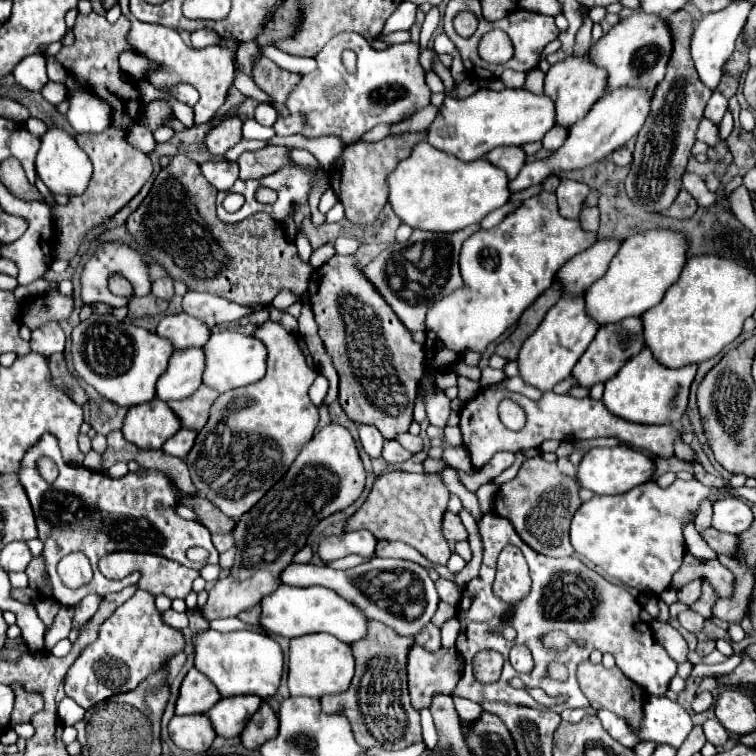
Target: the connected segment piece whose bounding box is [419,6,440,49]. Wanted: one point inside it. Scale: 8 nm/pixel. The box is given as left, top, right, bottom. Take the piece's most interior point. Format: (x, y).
(432, 18)

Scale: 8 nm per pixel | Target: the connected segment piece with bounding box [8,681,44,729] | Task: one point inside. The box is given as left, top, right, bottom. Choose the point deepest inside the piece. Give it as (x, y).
(28, 703)

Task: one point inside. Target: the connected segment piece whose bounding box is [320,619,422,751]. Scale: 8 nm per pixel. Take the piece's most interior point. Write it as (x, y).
(377, 703)

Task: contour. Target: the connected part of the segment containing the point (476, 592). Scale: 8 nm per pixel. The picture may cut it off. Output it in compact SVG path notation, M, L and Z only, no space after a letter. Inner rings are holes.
M486 513L480 519L480 535L484 541L484 559L480 567L480 575L474 577L462 593L460 605L458 605L458 621L460 621L460 635L456 641L456 649L464 657L464 671L462 679L458 681L458 693L462 691L460 697L466 697L470 701L506 701L506 703L516 703L516 705L526 705L526 707L536 707L536 709L548 709L532 699L528 689L540 687L544 689L550 697L558 695L568 695L566 705L554 707L554 711L560 709L586 709L590 707L586 699L580 699L580 689L576 687L576 665L588 657L584 653L592 653L592 649L600 649L602 653L612 653L616 659L616 665L622 669L626 677L630 677L634 683L642 685L650 695L664 697L668 691L668 685L672 677L676 675L676 663L670 659L666 649L658 645L658 641L652 635L652 629L648 623L640 621L638 617L638 601L620 585L614 585L600 577L596 571L588 569L576 555L572 557L562 557L562 559L552 559L546 555L540 555L532 549L526 547L526 543L516 535L512 523L508 519L502 519L498 515ZM506 545L516 545L524 553L528 567L530 567L530 577L532 577L532 599L530 603L518 603L518 605L508 605L502 603L492 595L492 583L494 583L494 573L496 573L496 559L498 553ZM498 625L510 625L518 631L514 641L504 641L500 635L488 635L490 627ZM552 629L562 629L566 631L574 641L584 641L584 645L572 643L566 651L554 653L544 649L540 637ZM512 645L526 645L532 651L534 657L534 669L528 675L522 675L524 689L514 689L508 685L508 679L518 677L514 667L508 661L508 651ZM482 649L496 649L504 655L504 669L502 677L494 685L484 685L478 683L474 673L472 673L472 657L482 651ZM552 661L564 663L568 667L568 679L566 681L556 681L548 677L548 665Z

